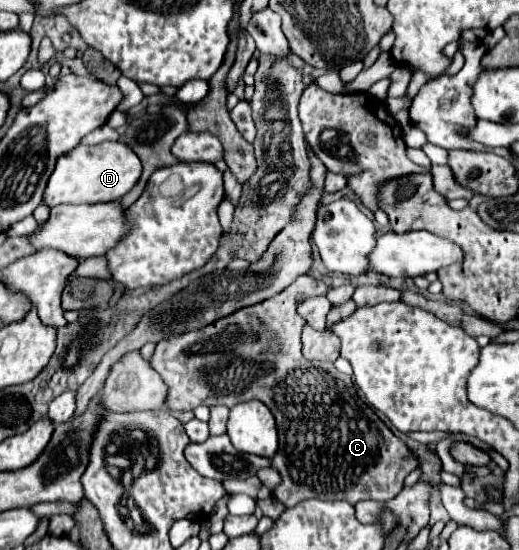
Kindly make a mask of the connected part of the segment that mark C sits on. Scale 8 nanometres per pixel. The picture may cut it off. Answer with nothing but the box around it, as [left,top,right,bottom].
[152,276,416,508]

